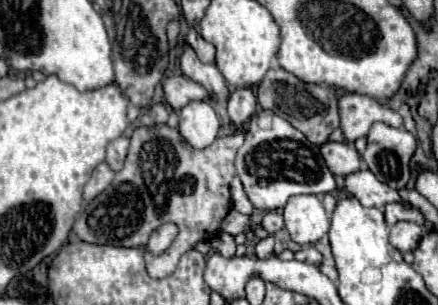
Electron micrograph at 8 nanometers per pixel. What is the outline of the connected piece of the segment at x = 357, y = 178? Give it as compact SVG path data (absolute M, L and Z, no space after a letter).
M356 171L346 177L346 189L364 205L364 207L376 207L382 209L388 203L402 203L406 207L412 207L408 201L400 197L398 191L392 191L388 185L380 183L372 171Z

